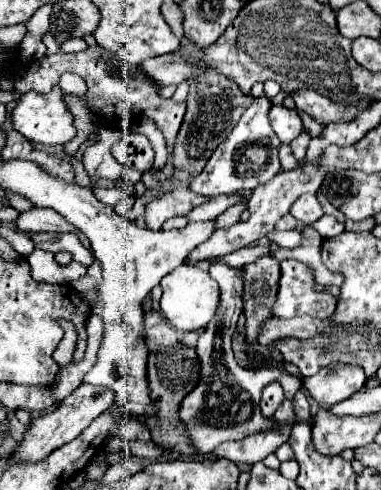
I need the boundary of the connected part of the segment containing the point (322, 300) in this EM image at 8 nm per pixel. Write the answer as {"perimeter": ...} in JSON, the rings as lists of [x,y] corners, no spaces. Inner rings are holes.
{"perimeter":[[[298,260],[280,262],[282,278],[278,300],[272,306],[274,318],[292,318],[308,314],[312,318],[328,320],[336,310],[330,292],[316,292],[314,270]]]}

